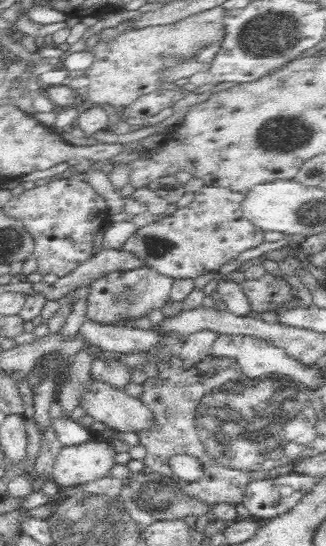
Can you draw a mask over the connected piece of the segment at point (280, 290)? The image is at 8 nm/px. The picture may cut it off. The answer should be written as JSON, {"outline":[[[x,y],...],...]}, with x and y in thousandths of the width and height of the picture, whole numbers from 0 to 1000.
{"outline":[[[807,504],[782,513],[752,513],[733,520],[767,555],[767,570],[788,573],[844,570],[874,551],[899,546],[887,520],[837,504]]]}

